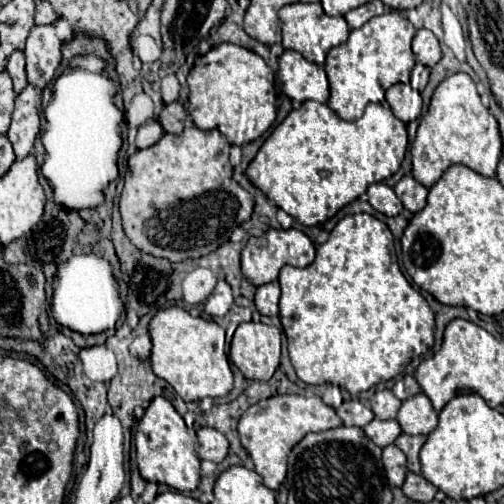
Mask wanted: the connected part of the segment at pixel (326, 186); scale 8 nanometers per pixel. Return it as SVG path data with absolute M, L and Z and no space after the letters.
M307 100L275 126L245 170L247 178L303 226L333 218L369 184L393 176L407 152L407 128L391 108L369 104L359 120L341 120L327 104Z

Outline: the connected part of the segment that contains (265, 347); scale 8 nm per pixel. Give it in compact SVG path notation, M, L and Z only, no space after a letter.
M245 322L233 334L229 358L247 380L269 380L279 366L282 330L263 322Z

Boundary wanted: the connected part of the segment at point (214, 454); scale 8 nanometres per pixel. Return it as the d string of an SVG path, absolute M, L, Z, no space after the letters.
M209 426L197 430L197 454L201 460L211 460L217 464L227 456L227 450L229 442L219 430Z

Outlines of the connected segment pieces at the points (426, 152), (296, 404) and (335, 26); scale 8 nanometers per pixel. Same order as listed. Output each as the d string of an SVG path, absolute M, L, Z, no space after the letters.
M469 74L447 76L433 92L427 114L421 118L417 138L410 144L413 178L431 188L451 164L465 164L471 170L493 178L501 156L501 136L497 120L483 106L475 82Z
M283 394L283 396L271 396L265 400L259 400L251 408L243 412L237 424L237 432L241 438L243 448L249 452L255 464L255 472L261 474L263 482L277 490L287 474L287 454L291 448L309 432L323 432L331 428L339 428L343 420L337 416L337 412L323 404L319 396L297 396L297 394Z
M305 2L287 4L279 10L279 18L283 24L283 42L281 42L283 48L295 50L319 66L323 66L327 52L331 48L343 44L349 36L349 26L347 26L345 18L343 16L327 16L319 2L315 2L315 4L305 4Z

